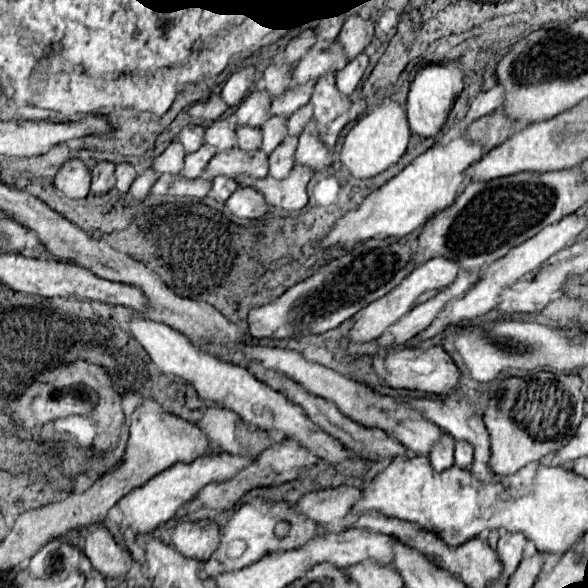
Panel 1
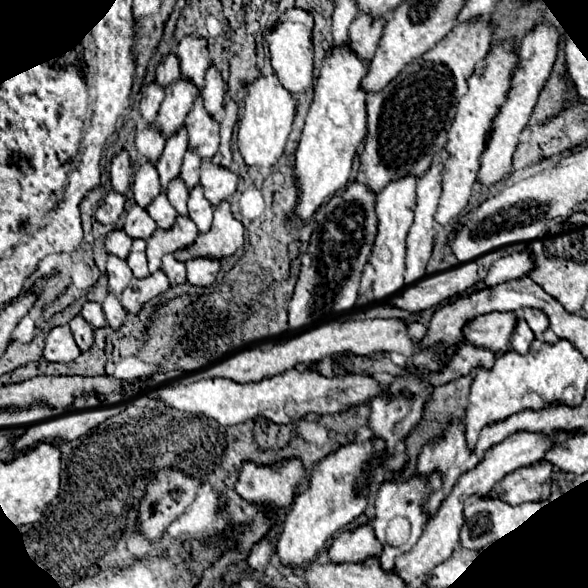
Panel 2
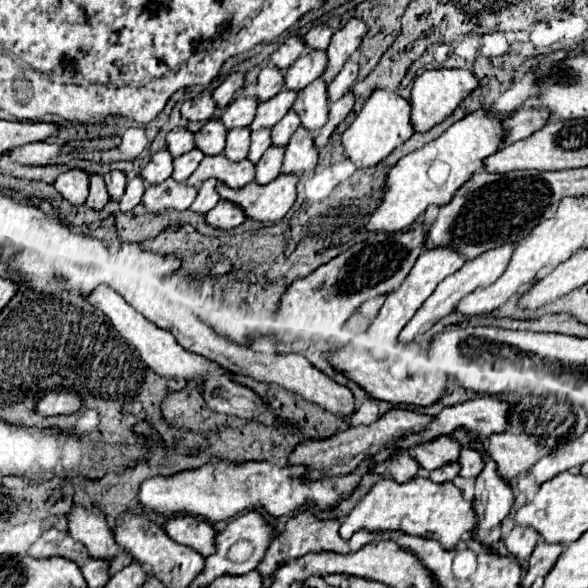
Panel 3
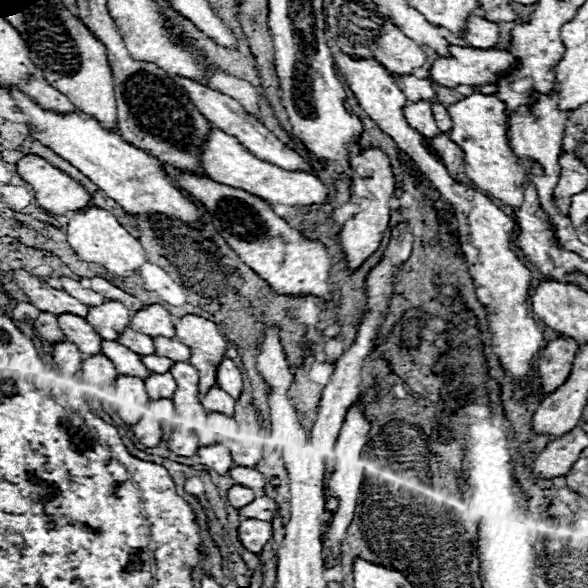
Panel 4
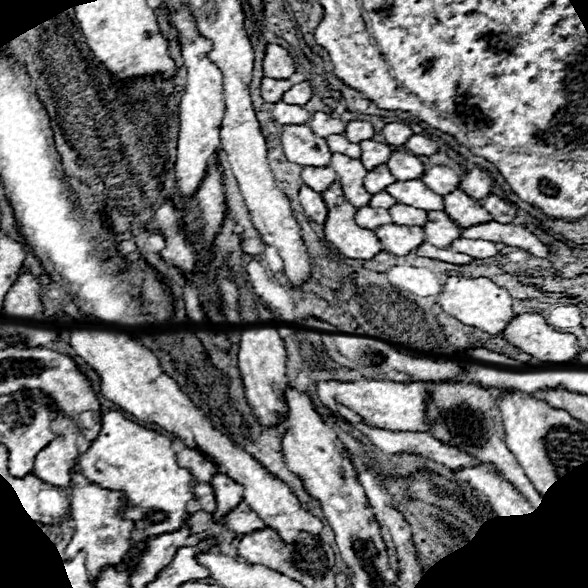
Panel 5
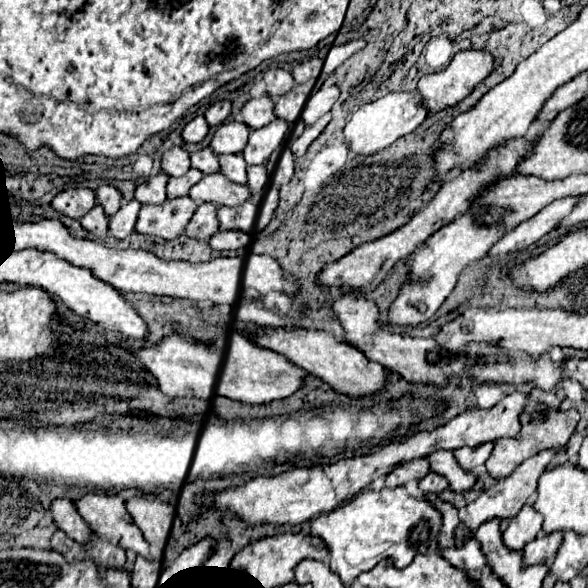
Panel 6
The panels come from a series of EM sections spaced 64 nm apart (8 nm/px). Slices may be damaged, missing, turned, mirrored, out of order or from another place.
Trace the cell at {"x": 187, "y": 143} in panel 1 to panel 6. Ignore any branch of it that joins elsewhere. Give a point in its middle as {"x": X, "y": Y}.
{"x": 176, "y": 162}

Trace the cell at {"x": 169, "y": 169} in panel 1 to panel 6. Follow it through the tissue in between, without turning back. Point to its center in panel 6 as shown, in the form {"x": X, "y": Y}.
{"x": 152, "y": 192}

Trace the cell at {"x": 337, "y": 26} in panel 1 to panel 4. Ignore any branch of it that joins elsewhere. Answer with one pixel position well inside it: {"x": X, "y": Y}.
{"x": 46, "y": 324}

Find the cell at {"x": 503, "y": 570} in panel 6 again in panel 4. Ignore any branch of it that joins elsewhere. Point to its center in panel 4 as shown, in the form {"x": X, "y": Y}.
{"x": 464, "y": 65}

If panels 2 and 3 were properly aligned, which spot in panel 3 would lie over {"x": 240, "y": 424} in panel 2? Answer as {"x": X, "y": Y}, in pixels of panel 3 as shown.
{"x": 165, "y": 378}

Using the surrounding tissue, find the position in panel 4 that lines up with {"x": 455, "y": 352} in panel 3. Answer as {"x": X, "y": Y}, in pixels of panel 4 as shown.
{"x": 311, "y": 121}

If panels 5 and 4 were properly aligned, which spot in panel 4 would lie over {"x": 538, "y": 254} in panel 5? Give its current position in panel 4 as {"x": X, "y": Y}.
{"x": 29, "y": 270}

